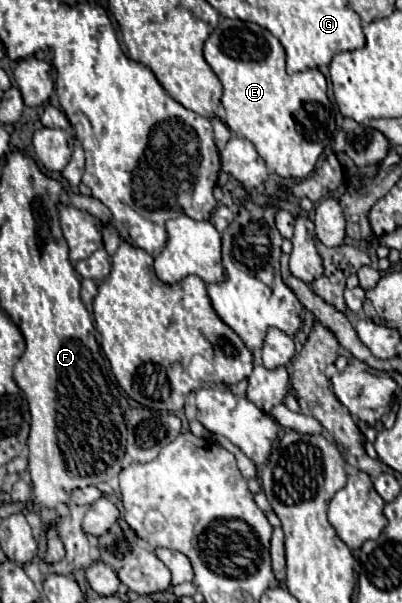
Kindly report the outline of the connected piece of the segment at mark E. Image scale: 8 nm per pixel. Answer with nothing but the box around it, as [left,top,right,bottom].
[203,16,335,178]

